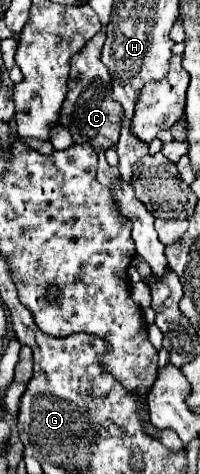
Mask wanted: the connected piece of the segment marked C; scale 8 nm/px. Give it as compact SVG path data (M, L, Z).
M101 28L95 34L95 38L89 40L87 46L73 56L69 76L89 76L89 78L83 78L83 82L69 82L69 94L63 102L59 116L59 122L73 132L77 144L89 142L97 152L105 152L117 144L123 114L123 108L111 98L111 76L105 64L101 62L103 42L105 42L105 28Z

